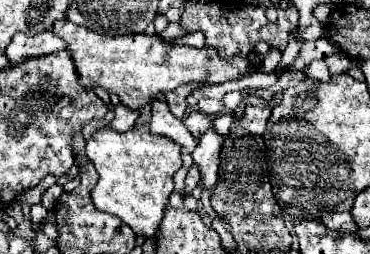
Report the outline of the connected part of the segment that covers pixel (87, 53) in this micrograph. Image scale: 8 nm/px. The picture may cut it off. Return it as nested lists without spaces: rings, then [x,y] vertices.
[[[67,19],[53,23],[51,31],[67,43],[67,51],[75,63],[79,85],[85,89],[101,87],[111,95],[117,95],[121,105],[127,109],[139,109],[149,103],[157,93],[175,91],[179,85],[205,81],[207,85],[225,83],[231,79],[241,79],[253,71],[247,59],[221,59],[213,49],[195,49],[195,47],[177,47],[171,41],[161,41],[159,35],[97,35],[87,27],[75,25]]]

